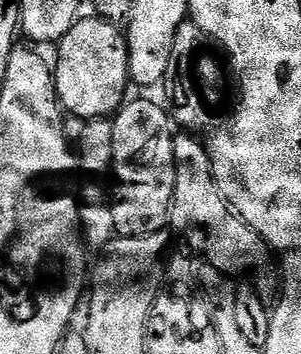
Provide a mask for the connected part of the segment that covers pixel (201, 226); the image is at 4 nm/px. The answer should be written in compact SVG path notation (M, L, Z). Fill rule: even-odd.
M194 134L174 137L176 186L170 207L170 224L200 255L207 256L211 265L230 264L232 271L246 272L265 258L267 249L258 232L252 230L252 226L248 226L248 222L244 222L224 198L214 177L206 144L198 139Z

